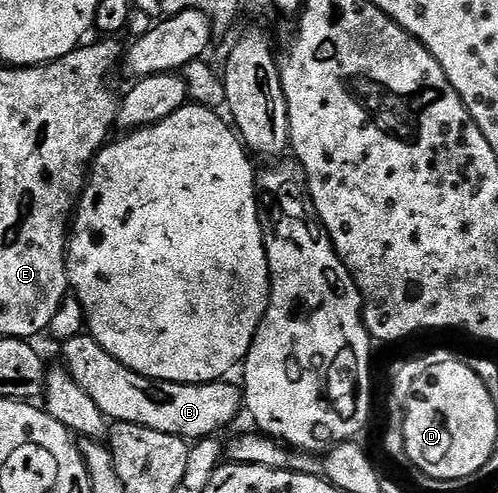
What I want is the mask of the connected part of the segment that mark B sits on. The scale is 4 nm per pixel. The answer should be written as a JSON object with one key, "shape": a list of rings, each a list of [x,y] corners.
{"shape":[[[91,335],[72,337],[64,342],[63,349],[64,368],[69,370],[79,387],[95,399],[95,407],[99,407],[110,422],[135,423],[186,439],[209,439],[220,429],[227,428],[237,416],[242,416],[242,390],[228,385],[228,380],[208,381],[202,385],[153,381],[119,363],[119,359],[103,351],[101,344]]]}

